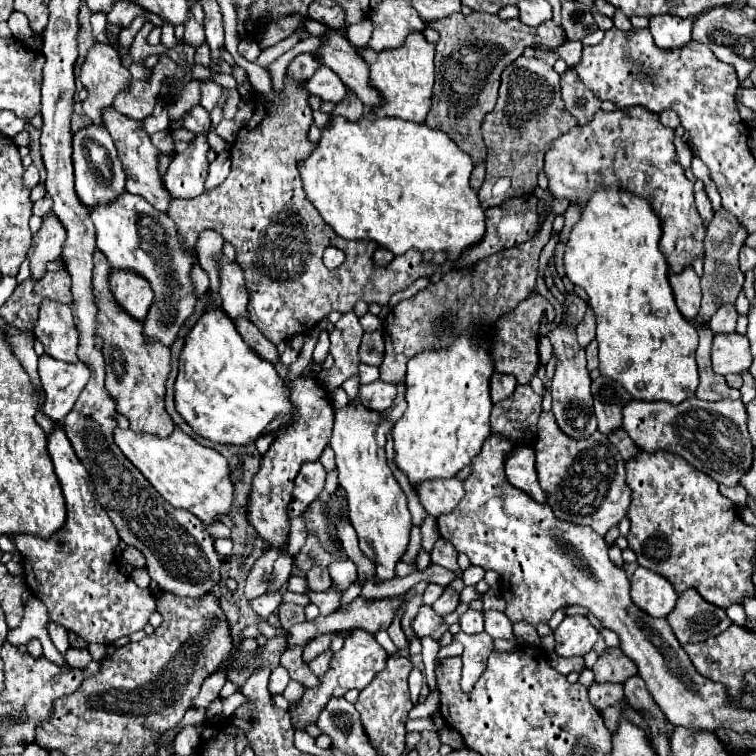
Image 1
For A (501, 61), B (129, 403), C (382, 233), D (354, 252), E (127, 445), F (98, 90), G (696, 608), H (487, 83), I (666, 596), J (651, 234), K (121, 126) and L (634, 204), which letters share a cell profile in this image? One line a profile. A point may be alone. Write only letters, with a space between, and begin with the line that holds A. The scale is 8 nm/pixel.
A H
B
C
D
E
F
G
I
J L
K

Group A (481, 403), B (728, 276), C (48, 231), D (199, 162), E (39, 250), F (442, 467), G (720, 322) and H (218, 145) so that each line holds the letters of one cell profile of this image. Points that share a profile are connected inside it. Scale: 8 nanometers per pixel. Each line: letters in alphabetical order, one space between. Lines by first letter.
A F
B
C E
D
G
H

